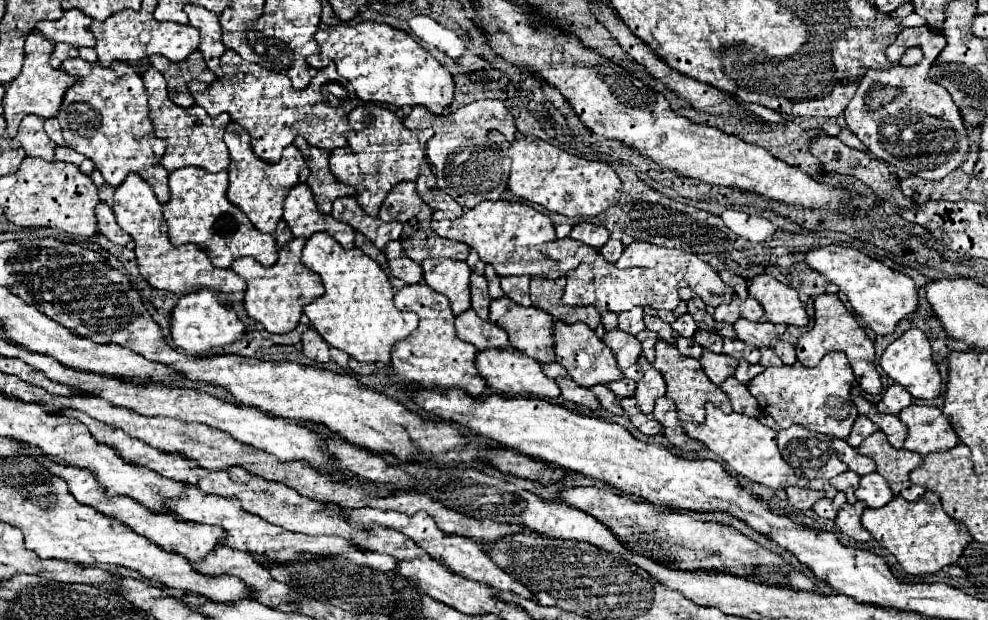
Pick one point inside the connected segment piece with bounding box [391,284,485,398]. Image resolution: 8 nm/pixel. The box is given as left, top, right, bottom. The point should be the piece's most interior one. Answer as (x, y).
(433, 356)

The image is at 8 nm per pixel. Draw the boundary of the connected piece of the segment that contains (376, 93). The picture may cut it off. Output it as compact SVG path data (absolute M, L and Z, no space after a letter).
M361 22L355 26L321 26L319 32L315 34L315 40L321 48L319 56L309 56L307 62L311 68L325 68L329 62L335 62L337 72L347 78L355 92L357 98L363 102L379 102L379 104L391 104L391 106L427 106L433 114L443 114L445 108L453 102L453 90L455 82L453 76L425 50L421 48L407 32L391 28L387 24L377 24L377 22Z

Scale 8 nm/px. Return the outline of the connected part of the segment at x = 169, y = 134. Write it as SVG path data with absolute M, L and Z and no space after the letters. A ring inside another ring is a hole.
M149 68L143 74L143 82L145 82L147 94L149 94L149 108L151 108L151 120L155 126L155 134L167 142L167 150L161 158L161 164L165 166L165 170L169 174L183 166L197 166L207 172L227 170L231 164L231 158L229 158L227 146L223 142L225 124L219 126L219 120L207 116L205 110L199 106L191 106L191 108L175 106L167 96L165 78L155 68Z

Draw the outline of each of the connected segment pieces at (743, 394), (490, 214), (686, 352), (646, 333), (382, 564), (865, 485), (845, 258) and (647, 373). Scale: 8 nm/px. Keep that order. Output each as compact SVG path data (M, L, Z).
M727 378L721 384L721 390L729 396L731 406L733 406L735 412L745 414L745 416L751 416L751 418L759 418L761 408L757 404L757 400L751 396L751 392L747 390L745 384L739 384L735 378Z
M485 200L479 206L475 206L473 210L467 210L461 220L457 224L449 222L449 216L445 216L445 220L441 218L441 214L433 214L431 220L431 228L449 240L459 240L463 244L467 244L469 248L477 250L479 258L485 264L491 264L497 272L497 276L543 276L549 280L567 276L567 270L555 262L549 260L543 252L541 246L545 242L557 240L555 236L555 226L551 224L549 216L537 212L533 206L527 204L519 204L519 202L505 202L505 200Z
M677 338L677 350L683 356L693 356L693 358L699 358L703 352L703 348L693 338Z
M643 330L643 332L637 336L637 340L639 340L641 346L643 346L643 356L645 356L649 362L655 362L655 342L659 340L659 336L657 336L655 332L651 332L651 330Z
M187 486L187 490L175 498L165 500L165 506L179 514L181 518L187 518L191 522L199 522L199 524L217 524L225 530L225 534L221 536L221 542L225 546L231 546L235 550L245 550L251 554L267 554L271 550L281 550L281 548L293 548L297 552L311 552L311 554L337 554L339 558L357 562L357 564L367 564L375 570L383 570L383 572L393 572L395 570L395 560L387 554L379 554L379 552L367 552L367 550L359 550L357 546L347 546L347 540L337 538L337 536L305 536L305 534L295 534L295 532L287 532L281 526L269 524L263 518L249 514L241 508L237 498L227 498L227 496L217 496L217 494L205 494L203 490L199 490L197 486Z
M877 472L861 478L861 484L855 490L855 496L857 500L863 500L869 508L881 508L893 500L893 492L887 480L881 478Z
M843 246L813 248L807 252L807 264L819 274L823 274L827 280L837 284L847 294L853 310L875 334L881 336L893 334L897 324L909 314L913 314L919 306L915 282L907 274L891 270L883 262L873 260L855 248L843 248Z
M643 356L639 358L639 364L643 370L643 378L637 382L635 398L639 402L639 410L643 414L651 414L655 400L659 396L665 396L665 382L663 382L663 376Z

